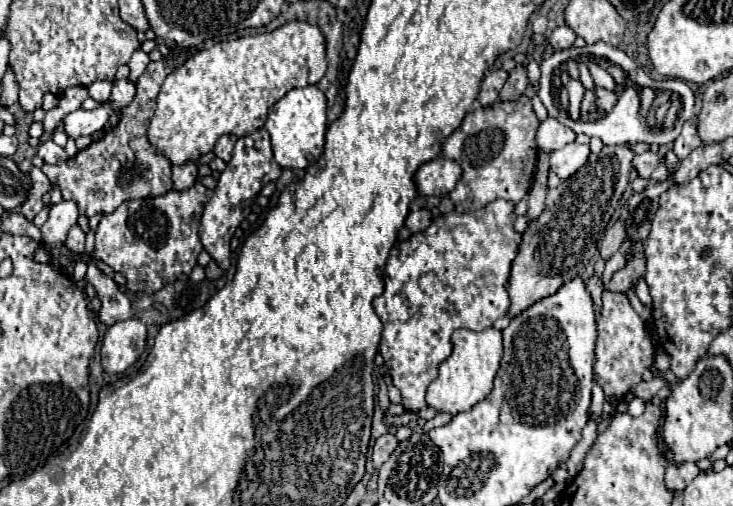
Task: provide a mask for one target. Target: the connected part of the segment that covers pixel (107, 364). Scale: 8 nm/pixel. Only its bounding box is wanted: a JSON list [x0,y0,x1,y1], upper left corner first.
[101,317,145,373]

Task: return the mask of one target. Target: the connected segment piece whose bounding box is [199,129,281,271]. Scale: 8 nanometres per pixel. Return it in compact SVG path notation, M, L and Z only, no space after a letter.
M257 129L245 137L239 137L233 149L233 157L227 163L227 169L221 173L213 197L207 201L199 225L199 239L205 247L205 251L213 257L213 261L225 271L229 267L229 241L239 227L239 223L249 215L251 205L255 203L257 195L261 189L277 181L281 175L281 167L273 161L273 151L271 151L271 141L269 133L265 129Z

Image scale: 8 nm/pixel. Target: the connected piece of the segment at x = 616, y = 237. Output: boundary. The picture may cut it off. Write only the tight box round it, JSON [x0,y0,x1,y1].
[599,221,625,261]

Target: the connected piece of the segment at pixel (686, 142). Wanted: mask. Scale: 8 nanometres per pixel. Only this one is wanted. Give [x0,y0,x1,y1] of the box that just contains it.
[673,119,701,159]

